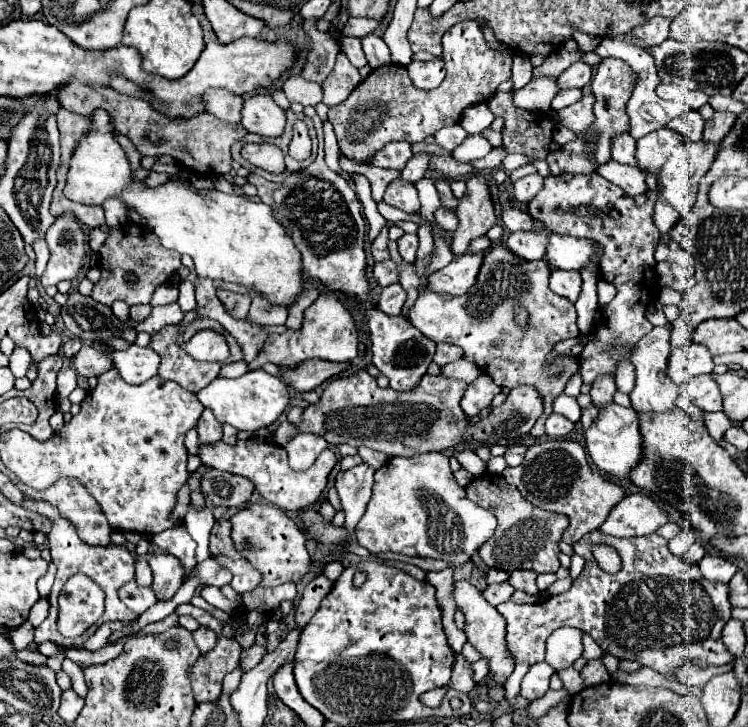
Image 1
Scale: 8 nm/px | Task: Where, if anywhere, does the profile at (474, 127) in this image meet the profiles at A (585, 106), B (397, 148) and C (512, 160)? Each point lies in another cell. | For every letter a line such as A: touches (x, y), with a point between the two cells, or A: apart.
A: apart
B: apart
C: apart

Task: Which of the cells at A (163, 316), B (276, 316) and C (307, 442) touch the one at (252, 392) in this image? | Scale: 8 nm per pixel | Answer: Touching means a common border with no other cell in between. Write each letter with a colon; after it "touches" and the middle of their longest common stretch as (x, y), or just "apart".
A: apart
B: apart
C: apart

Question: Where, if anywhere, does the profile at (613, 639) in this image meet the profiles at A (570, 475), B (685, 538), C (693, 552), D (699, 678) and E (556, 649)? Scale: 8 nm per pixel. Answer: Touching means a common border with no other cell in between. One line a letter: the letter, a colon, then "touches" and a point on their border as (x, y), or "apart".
A: touches (585, 534)
B: touches (671, 551)
C: touches (689, 561)
D: touches (698, 666)
E: touches (557, 628)

